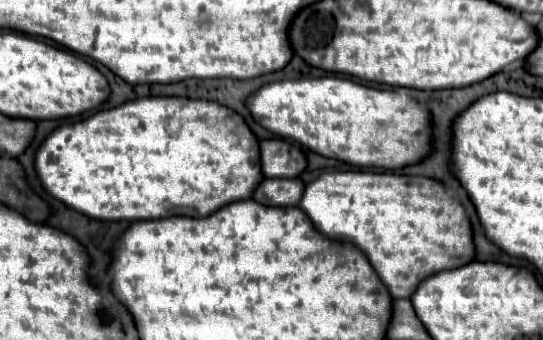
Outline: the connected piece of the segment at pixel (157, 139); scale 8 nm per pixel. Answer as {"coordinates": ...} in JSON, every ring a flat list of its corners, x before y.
{"coordinates":[[139,98,119,108,57,128,37,150,35,168,47,192,97,220,155,220,167,216,205,218,229,202,247,200,263,182,259,140,243,116,209,100]]}

